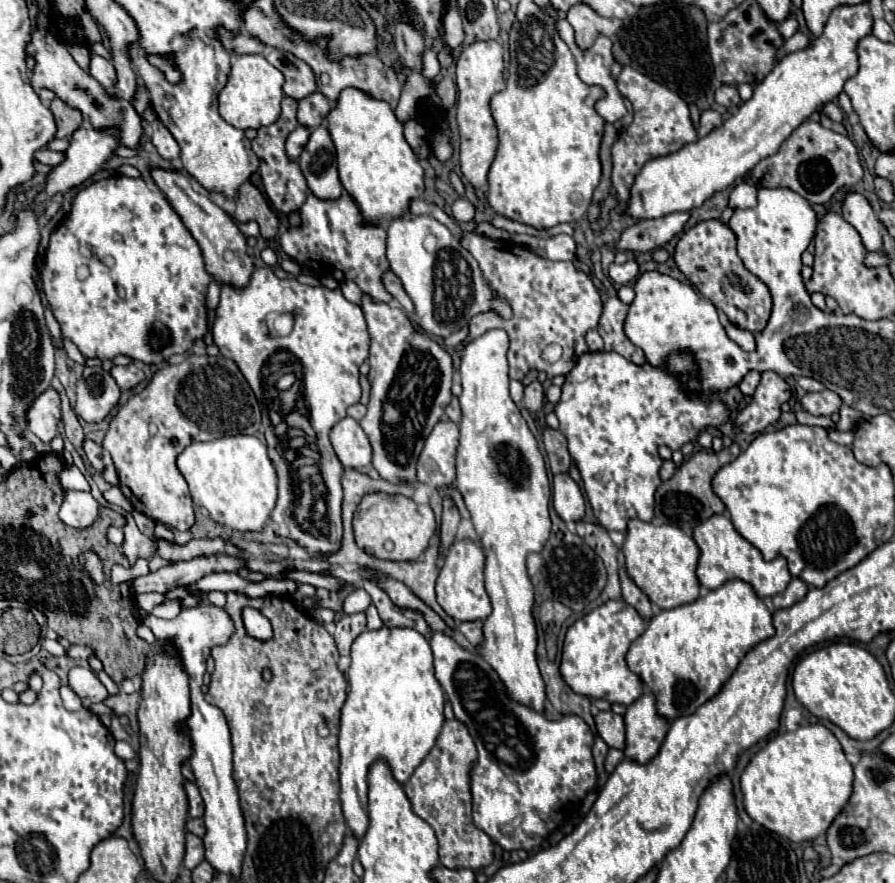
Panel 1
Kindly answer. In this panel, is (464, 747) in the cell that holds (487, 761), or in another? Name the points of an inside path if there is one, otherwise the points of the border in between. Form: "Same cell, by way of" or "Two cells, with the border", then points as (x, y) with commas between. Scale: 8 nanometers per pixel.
Two cells, with the border (455, 718), (466, 725), (478, 752), (477, 765), (471, 772), (473, 822), (479, 830), (484, 831), (493, 841)

